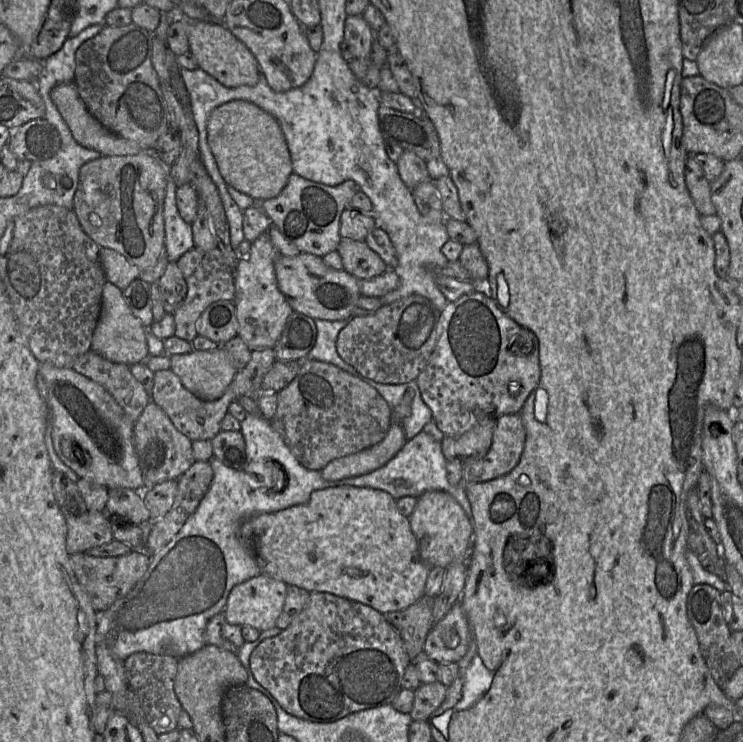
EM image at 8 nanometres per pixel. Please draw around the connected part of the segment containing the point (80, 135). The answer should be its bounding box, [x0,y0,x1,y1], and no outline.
[50,81,143,156]

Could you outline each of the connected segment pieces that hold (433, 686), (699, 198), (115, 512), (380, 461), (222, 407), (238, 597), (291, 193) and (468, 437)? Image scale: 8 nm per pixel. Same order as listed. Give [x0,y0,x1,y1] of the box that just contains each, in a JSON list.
[[410,681,447,720],[684,155,716,216],[105,488,150,525],[321,390,413,481],[152,368,258,441],[223,574,288,632],[259,172,358,257],[441,420,495,460]]

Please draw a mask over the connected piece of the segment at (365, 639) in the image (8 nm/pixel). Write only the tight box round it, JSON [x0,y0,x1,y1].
[250,592,412,723]

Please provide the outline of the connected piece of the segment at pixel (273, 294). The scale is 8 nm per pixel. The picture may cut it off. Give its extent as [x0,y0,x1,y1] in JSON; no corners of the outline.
[234,230,293,350]

